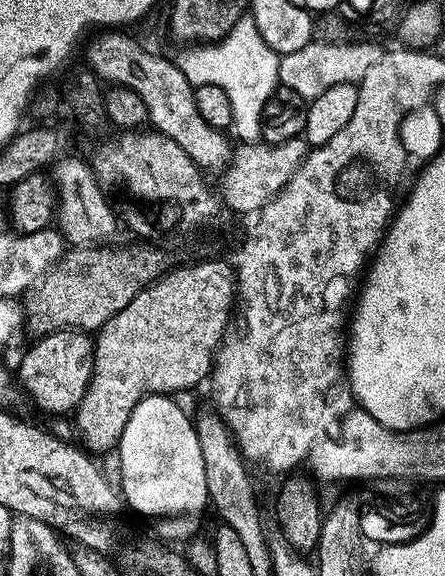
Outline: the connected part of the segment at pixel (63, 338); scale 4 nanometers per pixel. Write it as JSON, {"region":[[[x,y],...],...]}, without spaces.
{"region":[[[65,329],[53,332],[50,335],[43,335],[35,339],[35,344],[22,356],[22,365],[16,368],[16,376],[20,381],[27,397],[32,401],[36,409],[43,408],[46,412],[68,412],[77,409],[82,401],[86,388],[90,383],[94,370],[94,340],[89,333],[79,329]]]}

